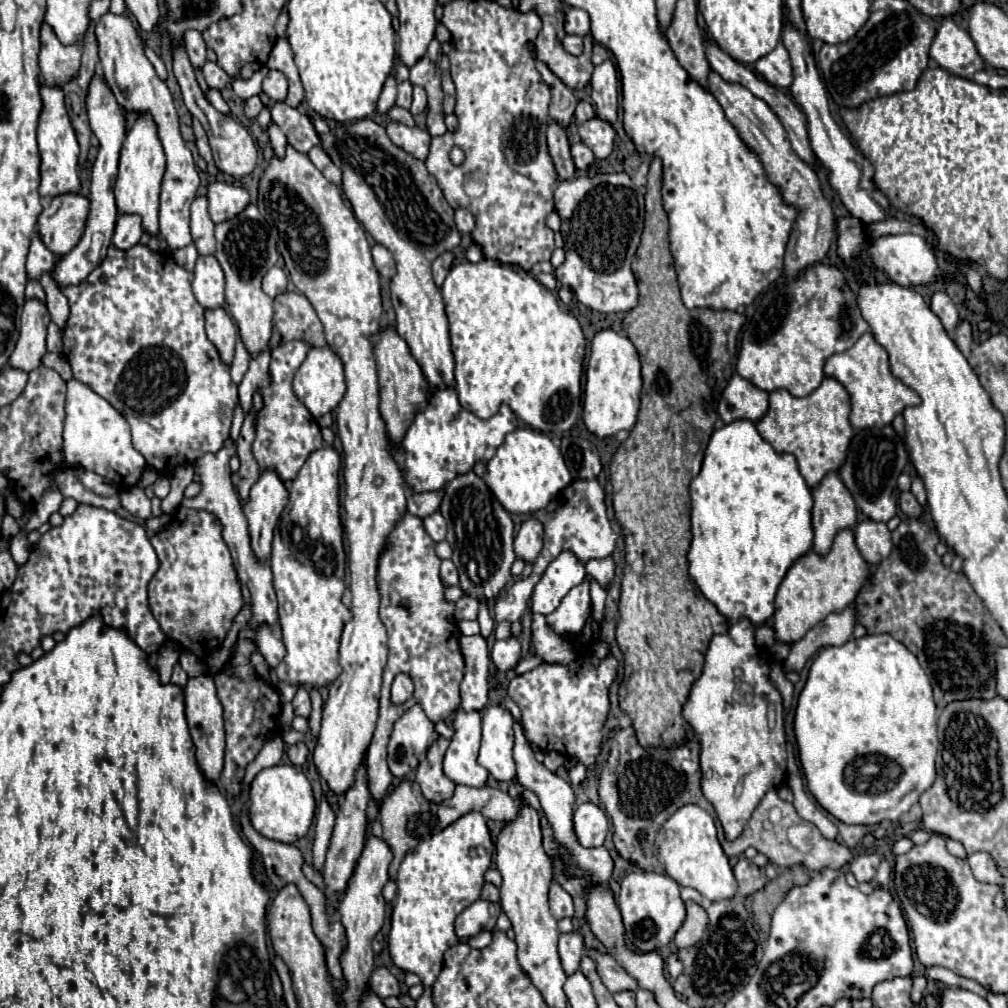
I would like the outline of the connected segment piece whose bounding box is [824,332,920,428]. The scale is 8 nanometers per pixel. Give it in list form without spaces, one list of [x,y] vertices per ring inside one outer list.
[[[866,332],[850,350],[832,354],[826,360],[824,374],[840,380],[850,394],[852,400],[852,418],[850,424],[854,428],[868,426],[886,426],[900,414],[906,406],[916,406],[920,402],[918,394],[910,390],[900,378],[896,378],[888,364],[888,352],[874,340],[872,332]]]

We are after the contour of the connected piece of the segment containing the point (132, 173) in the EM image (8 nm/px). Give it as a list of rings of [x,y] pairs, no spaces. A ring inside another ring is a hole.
[[[148,112],[138,114],[134,126],[130,128],[122,152],[120,152],[120,170],[116,178],[116,206],[124,214],[140,214],[144,218],[144,230],[152,236],[158,236],[158,196],[160,182],[166,170],[166,156],[162,142],[158,138],[156,122]]]

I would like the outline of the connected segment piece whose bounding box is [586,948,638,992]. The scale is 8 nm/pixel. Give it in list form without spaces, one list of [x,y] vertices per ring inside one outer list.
[[[596,948],[586,950],[588,956],[596,962],[596,970],[604,982],[604,986],[610,992],[620,992],[620,990],[636,990],[636,980],[628,976],[628,972],[610,956],[604,952],[598,952]]]

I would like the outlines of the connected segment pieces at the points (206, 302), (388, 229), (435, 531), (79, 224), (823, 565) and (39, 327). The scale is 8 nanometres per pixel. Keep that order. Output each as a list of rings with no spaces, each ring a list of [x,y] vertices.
[[[198,256],[192,290],[204,308],[224,304],[224,272],[214,256]]]
[[[374,120],[336,124],[330,130],[330,134],[324,134],[320,138],[322,138],[322,148],[326,150],[326,154],[332,158],[332,162],[336,162],[336,166],[340,166],[344,174],[342,188],[354,208],[356,218],[364,224],[364,228],[372,234],[372,238],[378,244],[386,246],[392,252],[396,260],[398,274],[392,278],[392,284],[390,284],[392,304],[396,310],[396,332],[406,340],[414,360],[422,368],[422,374],[428,382],[430,392],[434,392],[436,388],[454,388],[454,356],[450,350],[450,334],[448,334],[448,320],[444,314],[444,300],[430,272],[430,266],[436,256],[460,244],[460,232],[454,222],[454,210],[448,206],[442,190],[436,184],[436,178],[428,174],[424,162],[404,152],[396,144],[392,144],[384,126],[376,124]]]
[[[434,512],[432,516],[424,518],[424,528],[434,542],[442,542],[446,538],[446,522],[440,512]]]
[[[60,194],[38,218],[44,244],[56,254],[68,254],[82,238],[90,214],[90,198],[82,194]]]
[[[844,528],[836,534],[834,544],[828,554],[818,554],[808,550],[800,556],[784,576],[778,594],[776,594],[776,612],[774,612],[774,630],[776,638],[782,642],[800,640],[810,628],[822,622],[828,614],[844,610],[856,600],[862,582],[870,576],[870,568],[862,558],[854,542],[854,530]]]
[[[26,300],[22,312],[22,328],[16,348],[10,356],[10,366],[30,372],[40,366],[42,356],[46,354],[46,326],[50,324],[48,308],[42,300]]]

